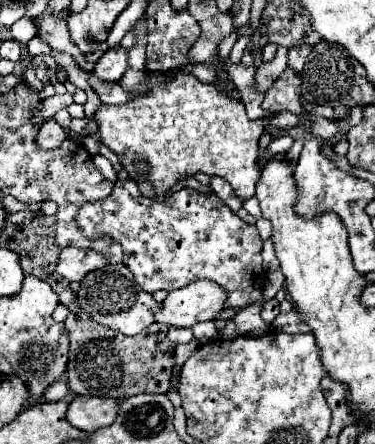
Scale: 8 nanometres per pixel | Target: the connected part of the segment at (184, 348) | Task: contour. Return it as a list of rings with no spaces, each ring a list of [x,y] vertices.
[[[193,339],[193,341],[187,343],[187,345],[177,345],[177,347],[175,347],[175,367],[173,367],[173,383],[175,383],[175,385],[179,383],[179,373],[181,373],[183,363],[197,351],[197,347],[199,347],[199,341],[197,341],[197,339]]]

